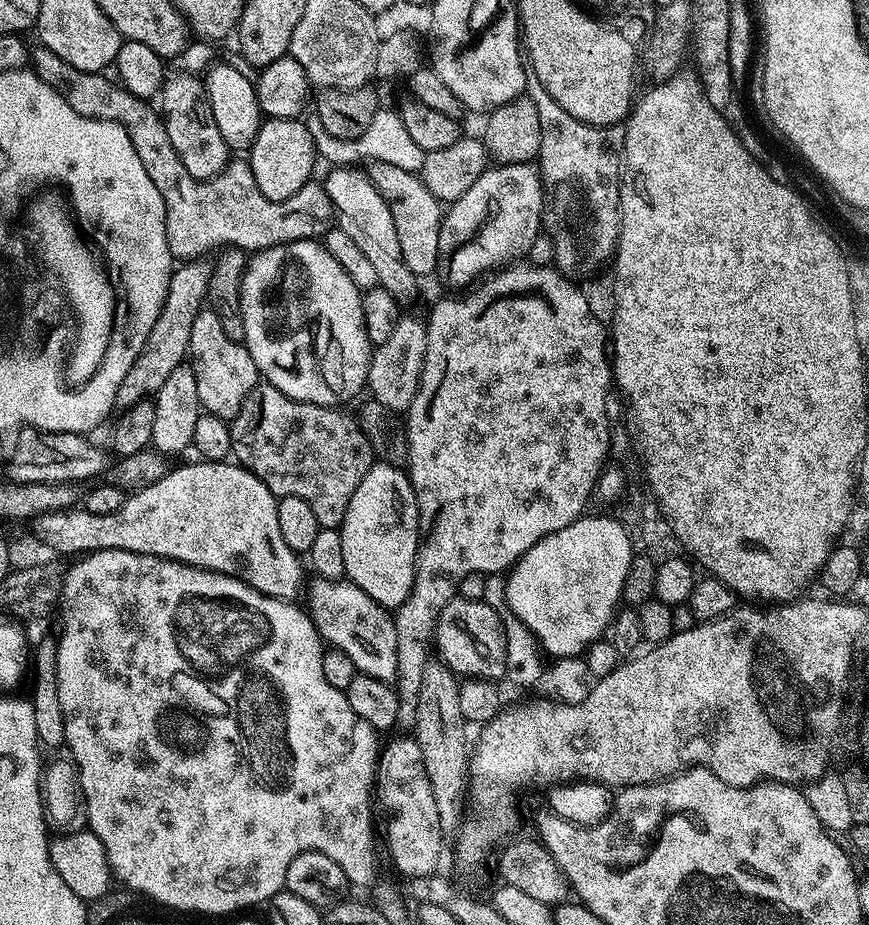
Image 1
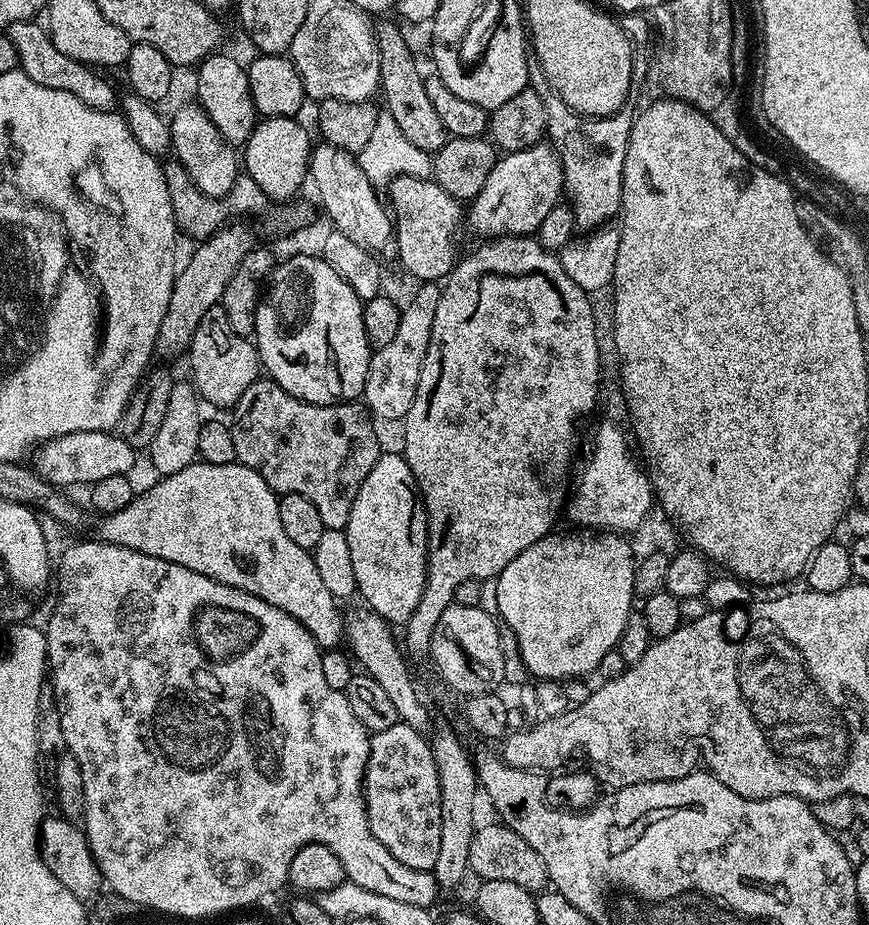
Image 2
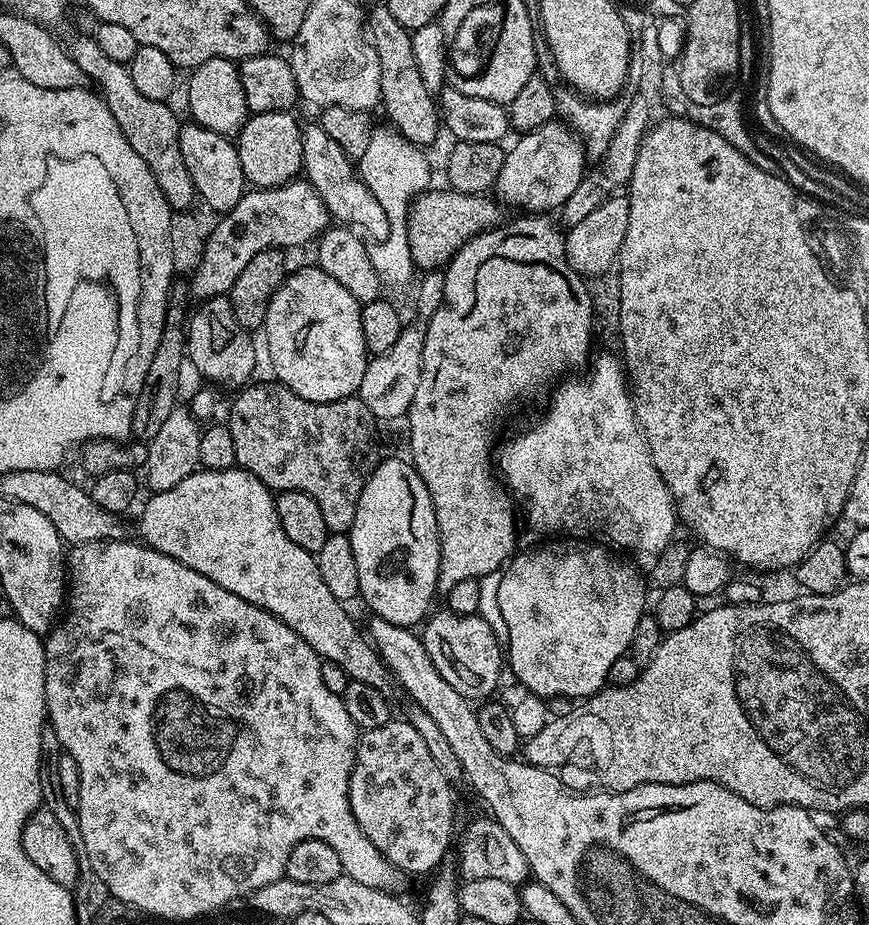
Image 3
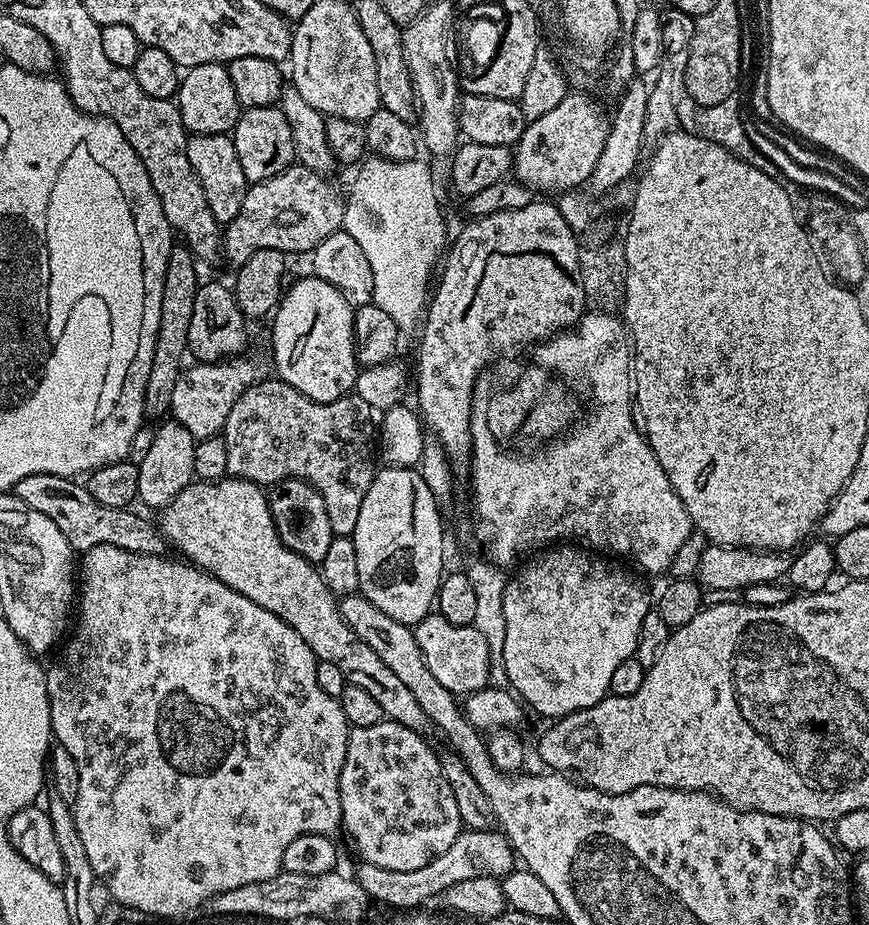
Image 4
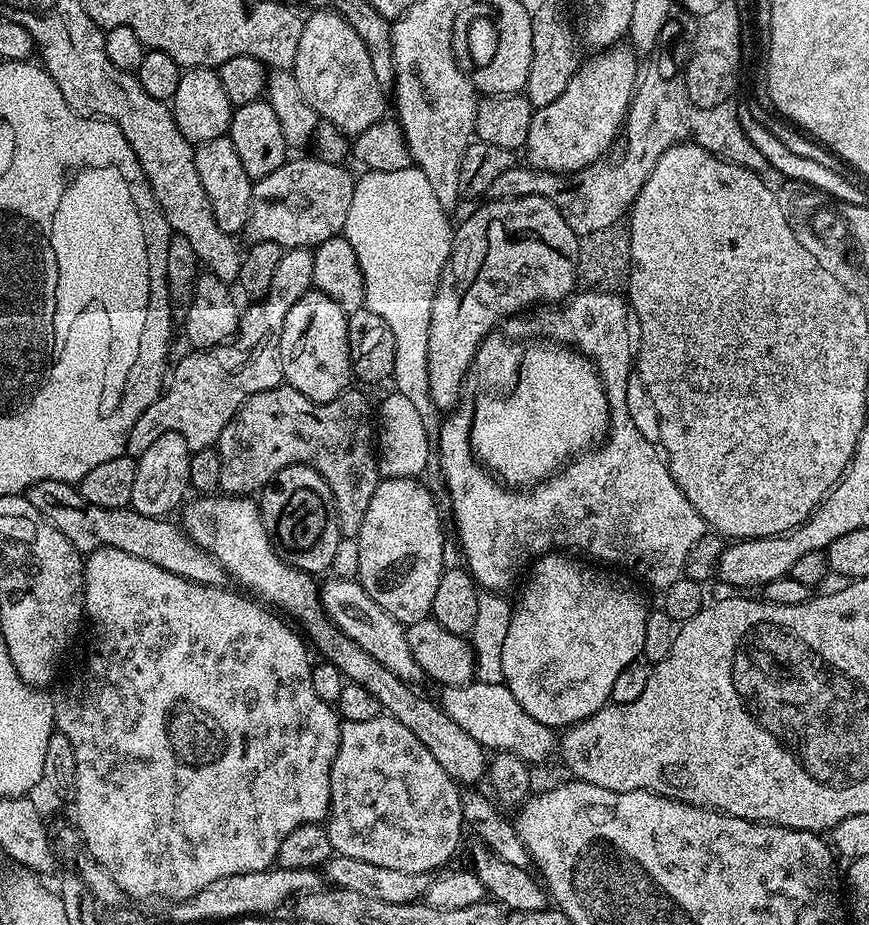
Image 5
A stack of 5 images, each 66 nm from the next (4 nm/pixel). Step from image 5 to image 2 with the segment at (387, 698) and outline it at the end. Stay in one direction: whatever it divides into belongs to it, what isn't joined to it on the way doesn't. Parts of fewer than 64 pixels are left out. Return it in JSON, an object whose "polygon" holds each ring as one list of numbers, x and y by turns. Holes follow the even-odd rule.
{"polygon":[[197,462,186,466,186,470,178,470,178,474,159,477,155,482,157,484,153,488,146,489,141,496,140,493,133,495,130,506,126,506,126,510,118,510,114,514,104,516,101,519,100,532,98,532,99,539,106,541,107,544,126,546,130,550,138,550,142,554,150,554,154,558,162,558,166,562,174,562,178,566,186,566,186,570,194,570,198,574,206,574,206,578,214,578,214,582,222,582,226,586,237,588,246,594,262,598,262,602,270,602,270,606,278,606,278,610,293,616,316,639,316,643,320,645,321,649,336,650,341,647,340,644,342,644,346,636,342,612,340,616,341,605,336,597,330,594,330,590,326,590,326,585,323,584,322,577,318,574,318,566,314,566,312,561,311,551,302,546,294,546,294,541,286,538,286,530,282,526,282,514,278,514,280,502,277,493,272,491,272,487,258,473,239,462,227,464,226,466,214,466,213,464]]}

